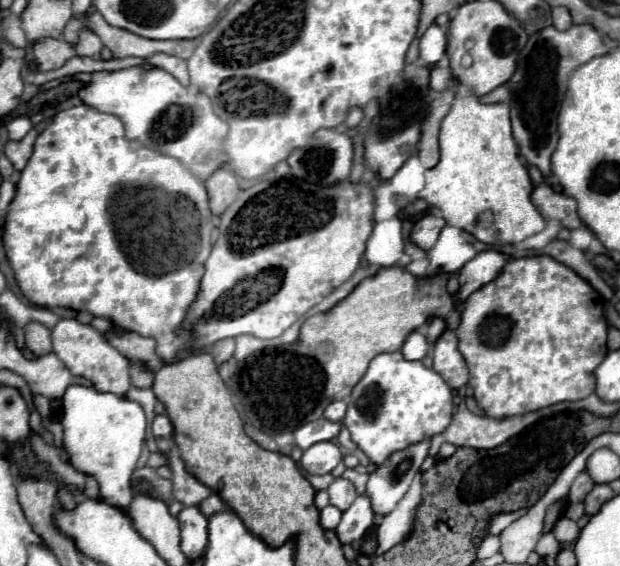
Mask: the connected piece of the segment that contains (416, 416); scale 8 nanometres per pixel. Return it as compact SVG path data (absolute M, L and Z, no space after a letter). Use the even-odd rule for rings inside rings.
M390 352L378 354L360 382L352 388L344 426L356 446L380 466L394 452L442 434L450 426L452 414L452 390L442 376L422 362L408 362L400 352Z

